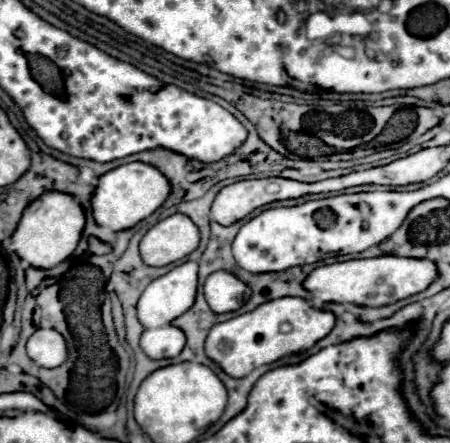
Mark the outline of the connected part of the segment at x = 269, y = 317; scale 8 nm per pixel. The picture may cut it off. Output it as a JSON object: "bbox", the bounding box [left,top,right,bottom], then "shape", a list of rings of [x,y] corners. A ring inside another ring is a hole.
{"bbox":[204,297,336,377],"shape":[[[282,297],[276,301],[268,301],[250,313],[214,325],[210,329],[210,335],[206,337],[204,351],[230,377],[246,377],[248,373],[252,373],[252,369],[260,365],[274,363],[280,357],[302,353],[314,347],[322,337],[326,337],[332,331],[334,323],[336,317],[330,311],[314,309],[304,299],[298,297]],[[282,323],[288,323],[292,329],[288,333],[282,333],[280,331]]]}

